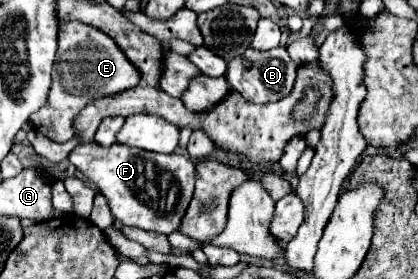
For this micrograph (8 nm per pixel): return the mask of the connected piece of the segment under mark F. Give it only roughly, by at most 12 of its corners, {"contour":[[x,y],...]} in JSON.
{"contour":[[92,140],[68,160],[114,218],[178,230],[194,164]]}

